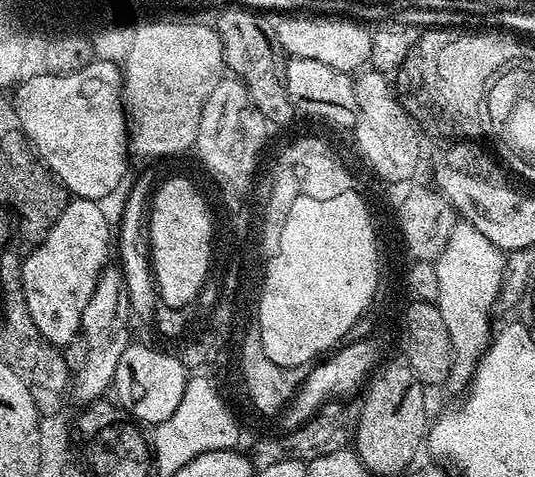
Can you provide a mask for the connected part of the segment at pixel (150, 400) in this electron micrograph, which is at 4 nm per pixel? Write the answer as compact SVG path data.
M128 344L121 352L121 361L117 363L117 372L113 383L118 405L126 410L140 424L158 424L169 420L177 404L181 404L181 392L185 392L188 372L180 359L163 350L154 350L151 346Z

